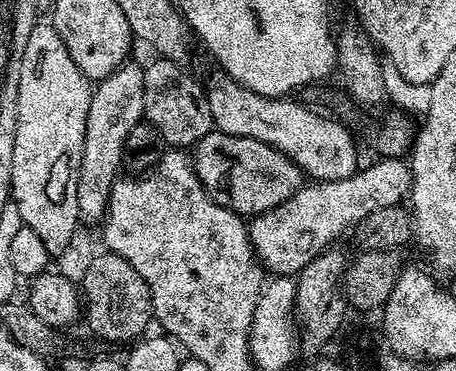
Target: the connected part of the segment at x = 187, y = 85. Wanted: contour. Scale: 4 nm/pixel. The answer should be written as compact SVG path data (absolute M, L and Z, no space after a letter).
M154 59L144 68L144 117L156 127L163 142L170 147L193 147L214 129L206 89L198 86L183 66L169 59Z

